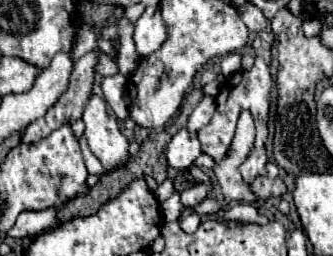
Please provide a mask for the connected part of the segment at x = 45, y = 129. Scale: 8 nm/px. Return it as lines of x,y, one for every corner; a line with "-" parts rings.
89,52
77,60
75,70
71,74
69,90
57,100
57,104
39,120
31,122
21,134
21,142
35,144
41,138
49,136
53,130
71,124
83,116
83,108
91,98
93,82
95,82
95,66
99,62
99,52

